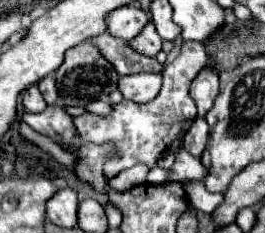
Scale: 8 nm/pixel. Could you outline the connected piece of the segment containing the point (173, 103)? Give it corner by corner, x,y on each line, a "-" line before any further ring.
183,41
177,59
163,69
163,87
153,101
137,105
133,101
123,99
121,103
111,103
109,115
91,115
91,113
79,115
73,119
77,137
71,143
63,143
61,147
65,151
77,151
85,143
95,143
95,145
111,143
115,147
115,153
111,153
103,165
103,175
107,179
117,177
121,171
137,163
155,167
159,157
171,147
171,143
179,137
185,137
185,133
189,131
191,123
197,117
197,105
189,95
189,85
205,65
207,65
205,45
197,41

